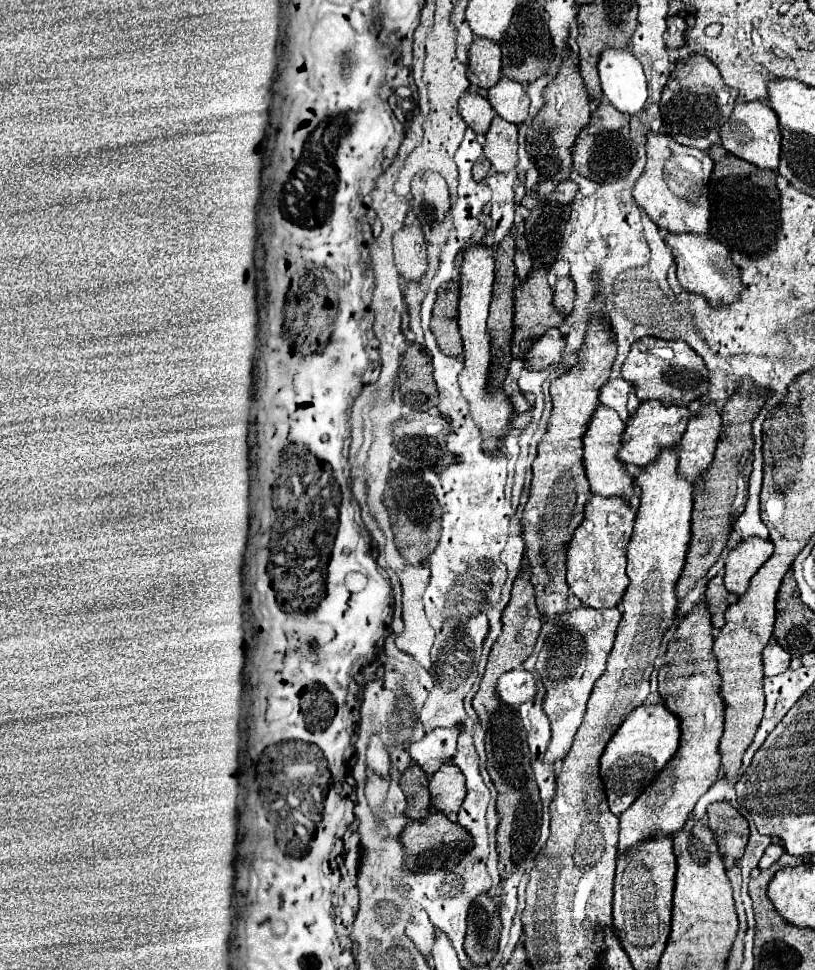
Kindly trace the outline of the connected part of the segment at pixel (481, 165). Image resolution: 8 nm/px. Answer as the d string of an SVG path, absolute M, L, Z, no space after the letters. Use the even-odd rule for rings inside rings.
M481 157L481 159L473 165L473 179L475 179L475 181L485 179L485 177L489 175L489 169L491 169L491 163L487 163L487 159Z

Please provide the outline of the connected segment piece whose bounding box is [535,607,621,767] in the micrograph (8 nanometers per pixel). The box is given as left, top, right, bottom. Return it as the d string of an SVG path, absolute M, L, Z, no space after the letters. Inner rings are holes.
M579 607L567 613L567 619L563 623L561 623L561 615L555 617L555 623L547 633L547 639L535 663L535 671L545 687L543 711L551 721L551 743L543 757L547 765L557 767L569 753L573 735L579 729L581 719L585 715L585 705L589 701L591 689L595 681L601 677L601 671L605 669L607 663L605 659L613 647L615 629L619 621L621 621L621 613L617 607L615 609Z

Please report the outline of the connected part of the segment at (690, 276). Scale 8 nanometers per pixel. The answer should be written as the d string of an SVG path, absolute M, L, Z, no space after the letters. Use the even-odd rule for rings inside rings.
M665 233L665 243L673 251L677 265L677 279L683 289L707 297L711 305L733 303L739 297L741 291L739 269L731 261L727 247L723 247L717 239L699 233Z

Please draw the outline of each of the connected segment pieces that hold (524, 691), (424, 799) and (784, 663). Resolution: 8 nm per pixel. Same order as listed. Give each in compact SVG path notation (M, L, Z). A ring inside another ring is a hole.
M513 669L499 677L497 697L505 705L521 705L535 695L535 677L525 669Z
M411 765L403 775L401 775L401 789L407 797L407 811L405 815L409 819L425 819L429 815L431 807L431 797L429 797L429 781L427 775L423 775L423 769L419 765Z
M777 643L767 645L763 649L763 673L765 673L765 677L773 677L773 675L783 673L789 667L789 661L791 661L789 651L779 647Z

